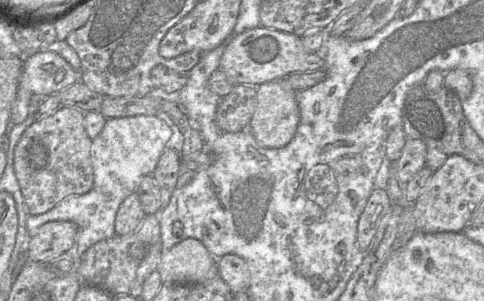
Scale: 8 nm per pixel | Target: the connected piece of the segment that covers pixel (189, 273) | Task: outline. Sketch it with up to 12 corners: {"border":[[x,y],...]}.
{"border":[[195,238],[163,252],[163,283],[202,283],[216,258]]}

